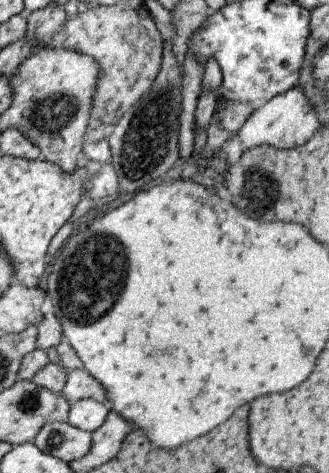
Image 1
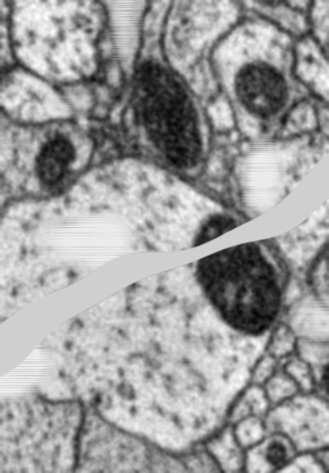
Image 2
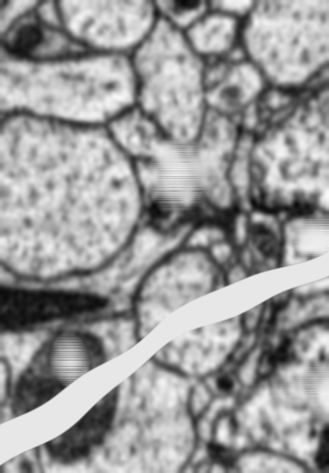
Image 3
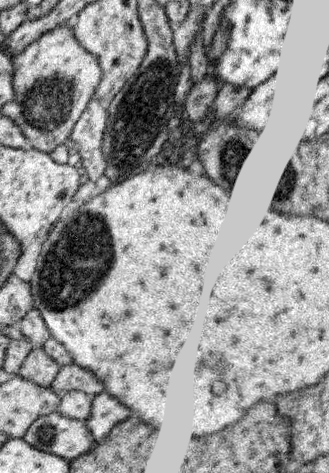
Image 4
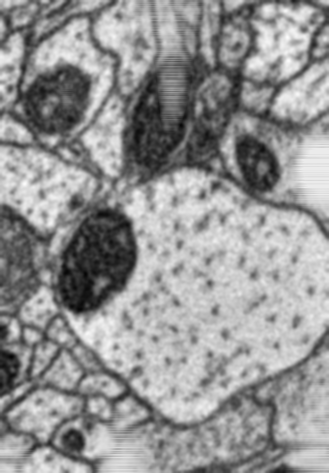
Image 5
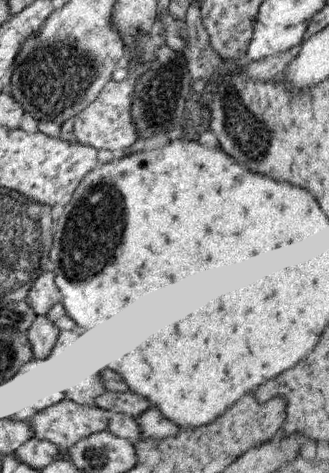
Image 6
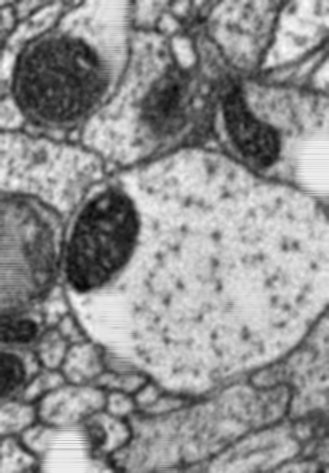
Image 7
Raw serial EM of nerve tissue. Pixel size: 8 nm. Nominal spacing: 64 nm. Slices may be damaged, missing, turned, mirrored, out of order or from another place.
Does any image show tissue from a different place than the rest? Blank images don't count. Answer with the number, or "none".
3

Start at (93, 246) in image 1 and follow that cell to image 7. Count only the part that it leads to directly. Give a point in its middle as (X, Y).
(191, 269)

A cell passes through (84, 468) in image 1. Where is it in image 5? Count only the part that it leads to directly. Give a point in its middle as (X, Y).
(129, 411)

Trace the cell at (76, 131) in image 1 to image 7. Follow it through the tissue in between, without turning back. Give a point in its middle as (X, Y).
(60, 79)

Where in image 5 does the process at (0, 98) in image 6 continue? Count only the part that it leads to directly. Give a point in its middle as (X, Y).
(7, 128)

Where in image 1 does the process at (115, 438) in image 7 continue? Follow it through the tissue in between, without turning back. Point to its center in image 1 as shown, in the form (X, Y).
(67, 443)

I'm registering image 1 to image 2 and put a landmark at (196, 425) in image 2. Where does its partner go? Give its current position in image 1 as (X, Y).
(146, 402)

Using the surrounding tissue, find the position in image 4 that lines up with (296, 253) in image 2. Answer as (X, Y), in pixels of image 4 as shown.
(25, 237)

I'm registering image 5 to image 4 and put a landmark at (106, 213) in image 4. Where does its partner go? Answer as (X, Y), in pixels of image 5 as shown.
(125, 218)

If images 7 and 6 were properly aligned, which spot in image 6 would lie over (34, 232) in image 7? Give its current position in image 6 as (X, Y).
(29, 221)

